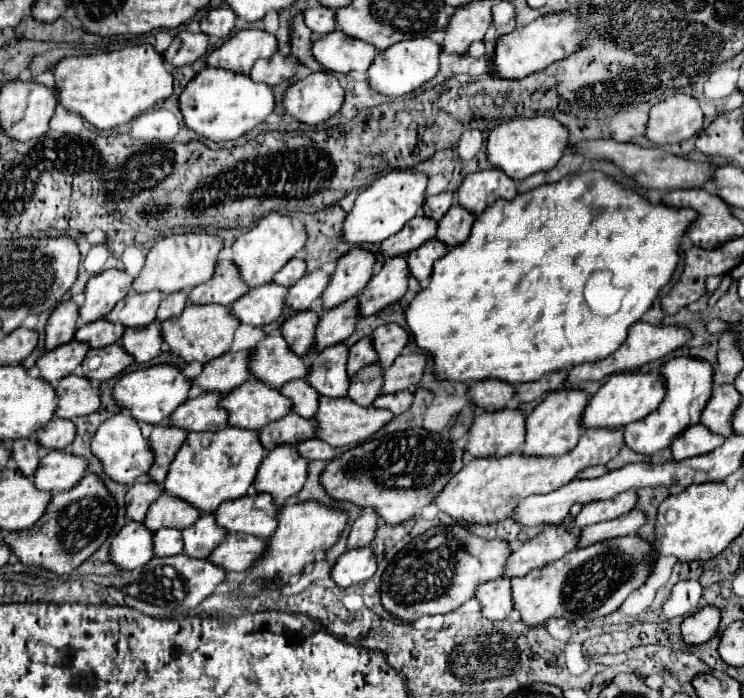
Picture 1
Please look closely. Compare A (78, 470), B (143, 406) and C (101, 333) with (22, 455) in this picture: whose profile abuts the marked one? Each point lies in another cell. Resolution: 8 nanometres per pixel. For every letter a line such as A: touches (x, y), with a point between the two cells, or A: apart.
A: touches (39, 463)
B: apart
C: apart

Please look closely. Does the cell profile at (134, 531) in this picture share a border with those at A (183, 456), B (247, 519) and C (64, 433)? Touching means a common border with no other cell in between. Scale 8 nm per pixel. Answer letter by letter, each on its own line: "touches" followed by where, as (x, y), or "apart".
A: apart
B: apart
C: apart

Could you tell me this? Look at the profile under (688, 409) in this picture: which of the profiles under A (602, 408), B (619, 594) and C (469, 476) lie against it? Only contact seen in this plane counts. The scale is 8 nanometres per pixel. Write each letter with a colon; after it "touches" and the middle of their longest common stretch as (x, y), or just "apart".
A: touches (659, 403)
B: apart
C: touches (623, 436)

